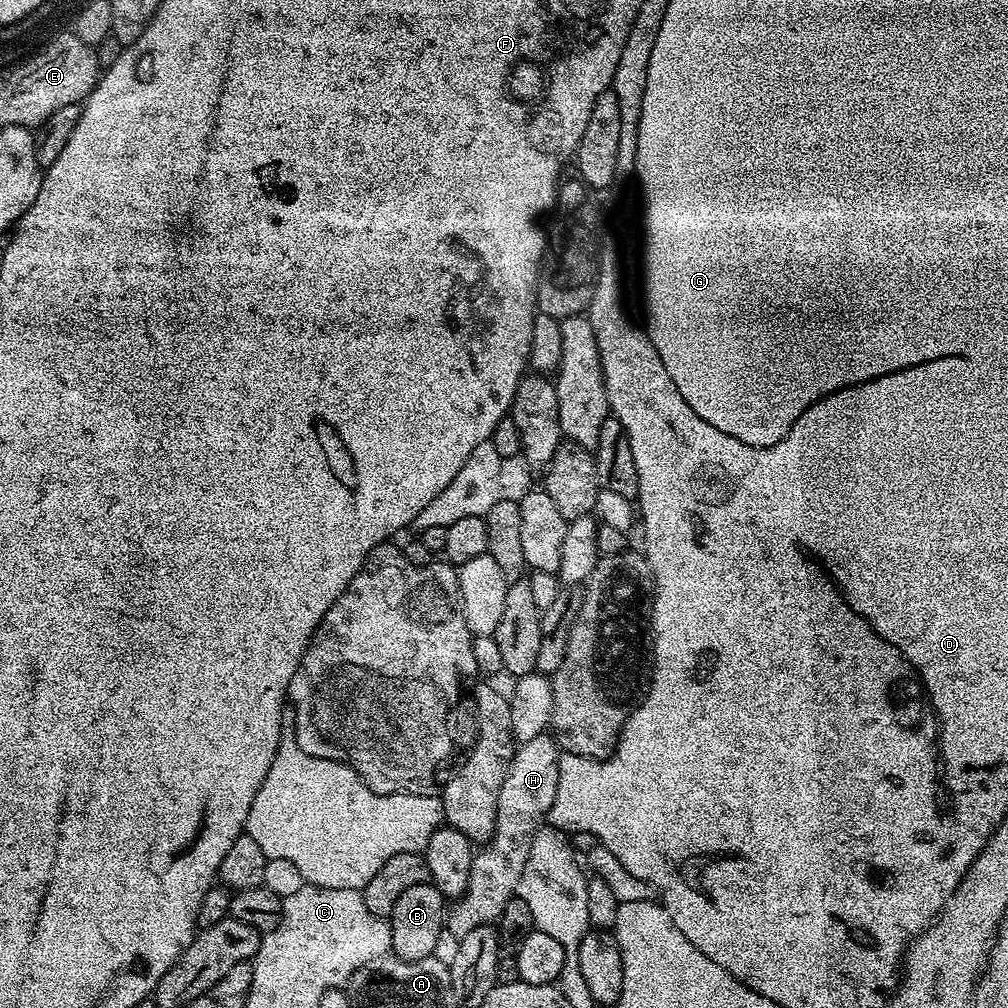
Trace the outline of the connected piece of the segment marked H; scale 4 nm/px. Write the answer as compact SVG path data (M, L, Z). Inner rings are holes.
M543 734L517 747L514 758L510 762L510 770L502 782L502 790L498 790L498 814L494 834L477 851L470 868L469 885L462 895L446 912L446 932L453 938L469 934L484 925L495 925L502 914L502 906L510 902L512 896L517 895L516 887L522 878L522 870L526 868L526 858L530 856L530 846L534 842L534 834L545 823L550 806L554 806L554 794L558 794L558 745L551 735Z

